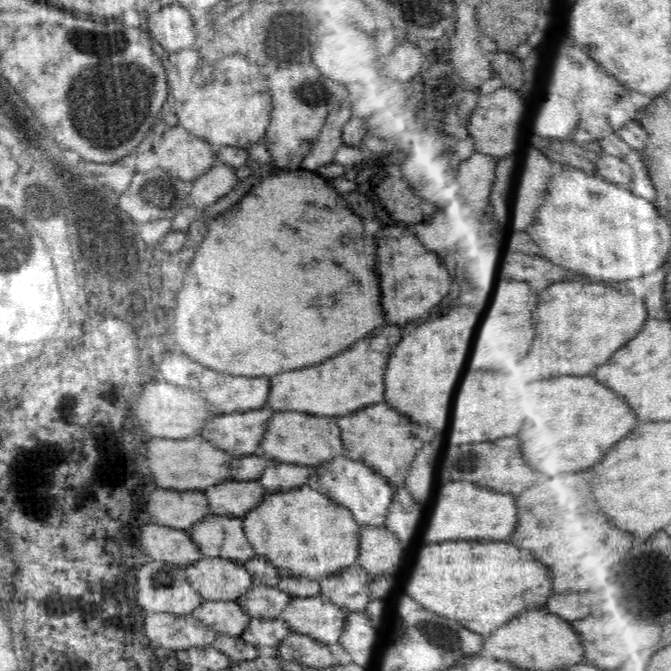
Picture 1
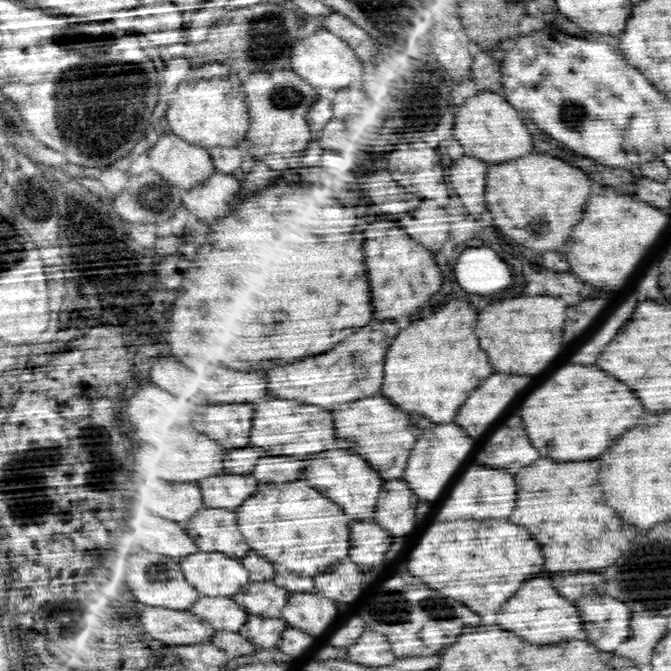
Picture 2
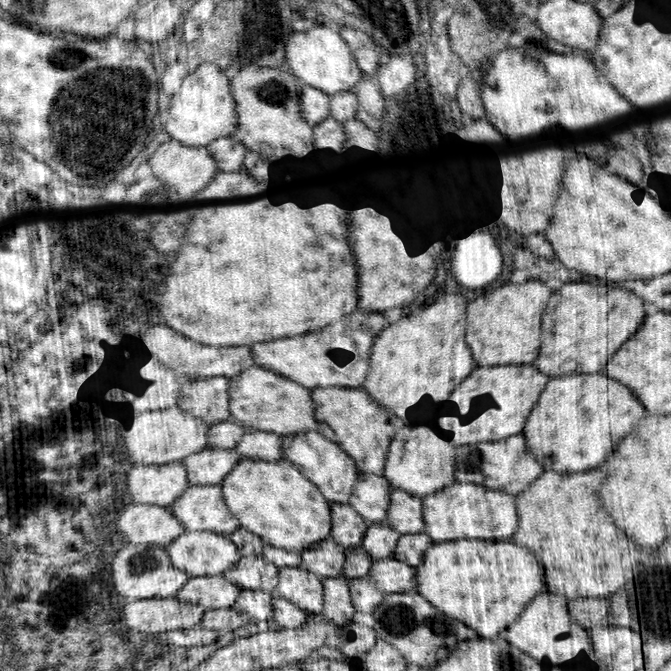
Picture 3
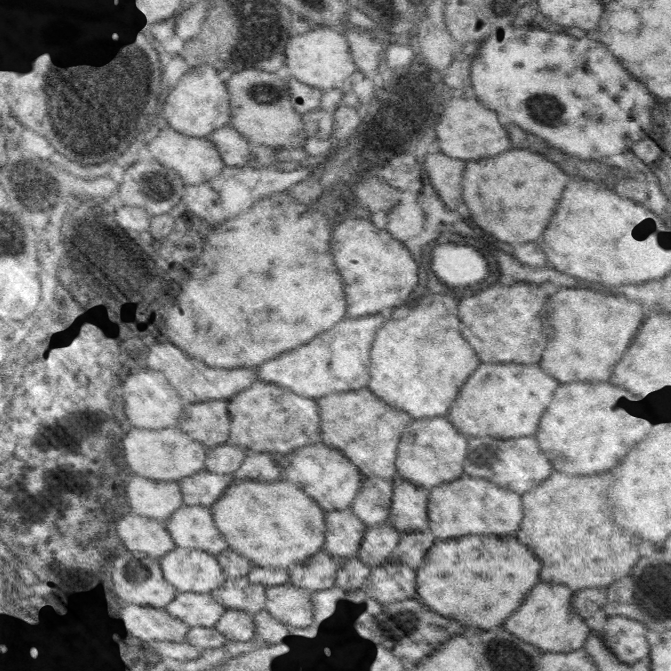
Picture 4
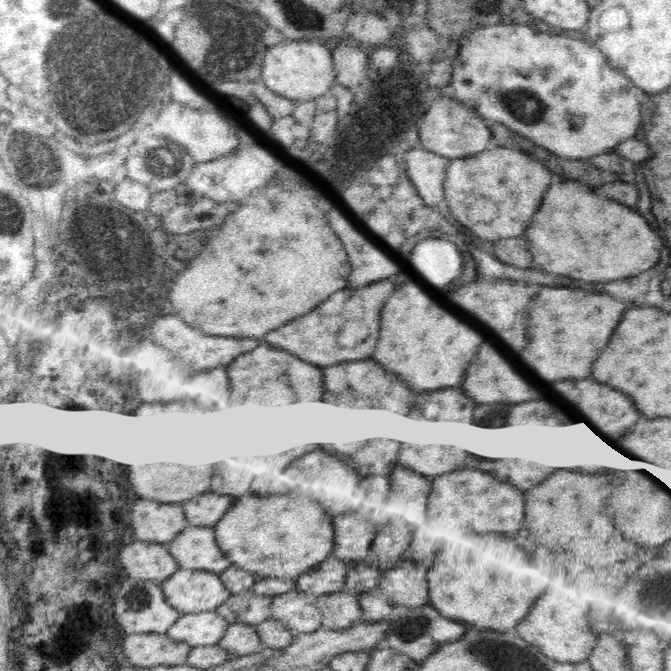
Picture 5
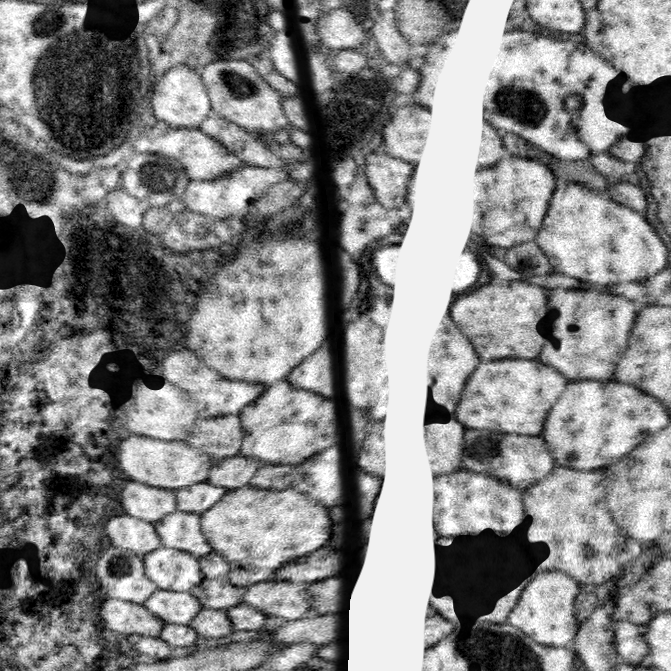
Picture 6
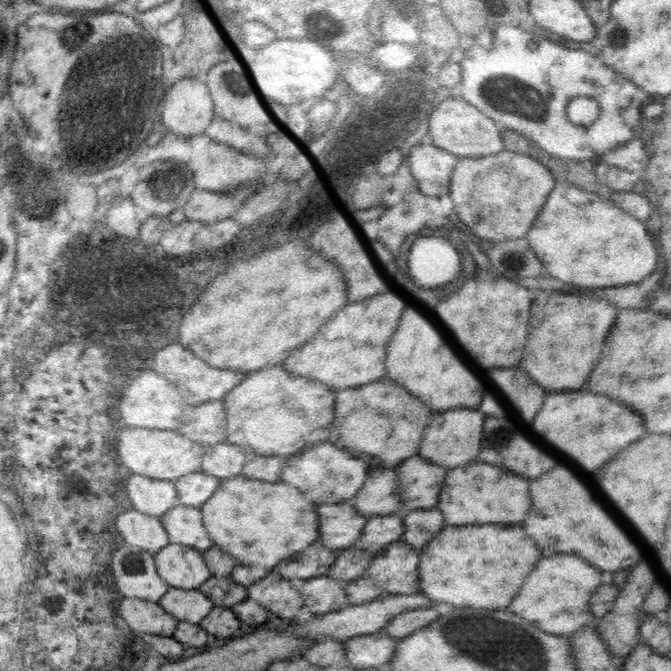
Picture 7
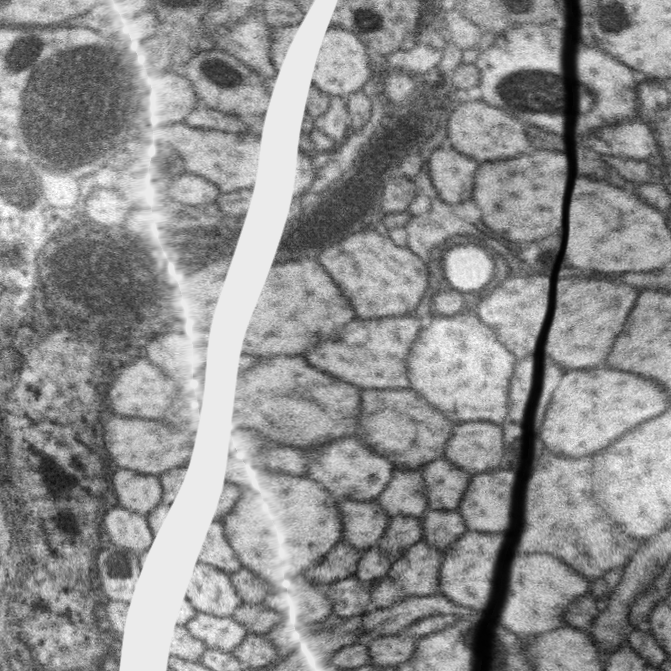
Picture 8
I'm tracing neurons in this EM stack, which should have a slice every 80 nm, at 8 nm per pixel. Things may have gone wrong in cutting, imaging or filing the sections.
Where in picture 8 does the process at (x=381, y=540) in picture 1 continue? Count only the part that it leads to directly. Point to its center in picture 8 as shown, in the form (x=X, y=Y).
(x=365, y=523)

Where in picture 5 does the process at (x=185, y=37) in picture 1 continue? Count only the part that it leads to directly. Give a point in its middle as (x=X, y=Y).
(x=134, y=3)

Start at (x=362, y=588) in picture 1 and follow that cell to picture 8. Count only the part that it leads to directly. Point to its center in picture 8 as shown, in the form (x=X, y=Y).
(x=340, y=562)

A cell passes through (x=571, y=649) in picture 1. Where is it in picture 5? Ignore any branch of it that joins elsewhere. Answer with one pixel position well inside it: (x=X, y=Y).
(x=558, y=624)

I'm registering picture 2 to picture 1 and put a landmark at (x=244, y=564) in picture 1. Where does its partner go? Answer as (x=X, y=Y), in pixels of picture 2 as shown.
(x=243, y=559)

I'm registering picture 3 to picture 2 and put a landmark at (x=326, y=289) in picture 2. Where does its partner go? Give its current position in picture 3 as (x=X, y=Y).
(x=315, y=271)

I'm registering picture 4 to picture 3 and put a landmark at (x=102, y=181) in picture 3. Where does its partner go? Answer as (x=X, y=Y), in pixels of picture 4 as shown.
(x=102, y=157)

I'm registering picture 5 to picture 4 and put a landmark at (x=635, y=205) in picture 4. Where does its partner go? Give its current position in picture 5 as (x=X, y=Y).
(x=621, y=205)

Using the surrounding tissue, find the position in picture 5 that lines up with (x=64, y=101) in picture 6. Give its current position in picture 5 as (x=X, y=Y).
(x=74, y=85)

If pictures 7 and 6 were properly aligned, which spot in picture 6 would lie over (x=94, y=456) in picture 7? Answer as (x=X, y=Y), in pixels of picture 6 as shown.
(x=86, y=460)

